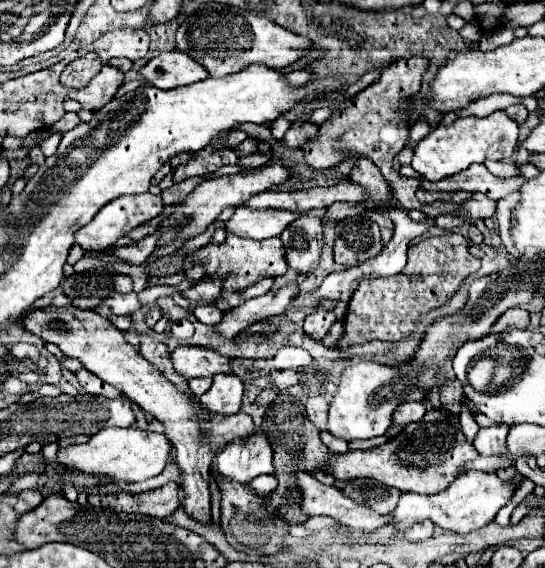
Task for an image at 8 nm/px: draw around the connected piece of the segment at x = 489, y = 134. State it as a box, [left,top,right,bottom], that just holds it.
[411,112,519,182]

